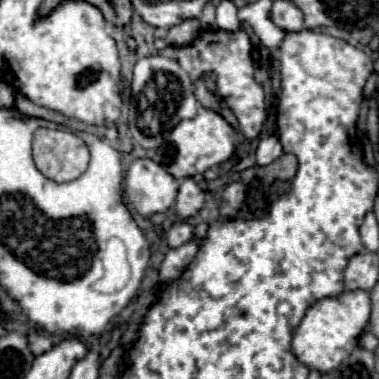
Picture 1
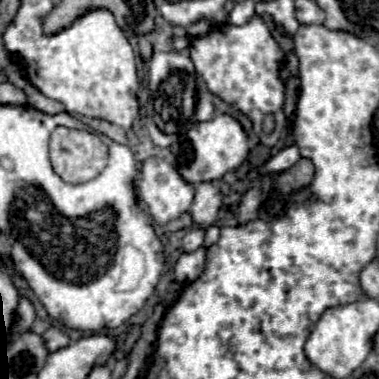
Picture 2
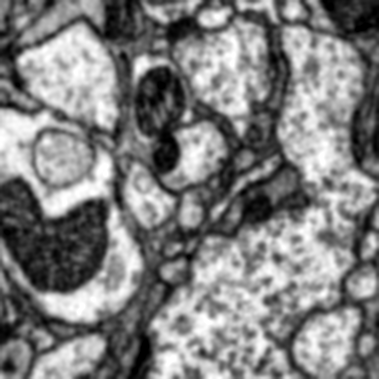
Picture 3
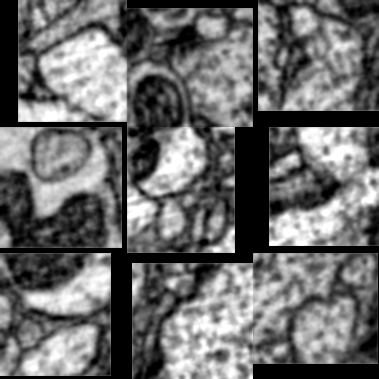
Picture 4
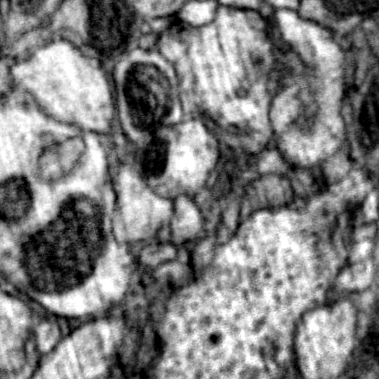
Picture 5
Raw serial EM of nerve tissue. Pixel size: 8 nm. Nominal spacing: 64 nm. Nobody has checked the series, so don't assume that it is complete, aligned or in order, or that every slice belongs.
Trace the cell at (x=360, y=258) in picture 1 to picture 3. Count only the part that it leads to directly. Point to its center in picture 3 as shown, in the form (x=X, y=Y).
(x=362, y=285)

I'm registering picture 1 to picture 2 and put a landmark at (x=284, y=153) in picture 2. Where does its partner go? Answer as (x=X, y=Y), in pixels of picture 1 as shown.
(x=267, y=153)

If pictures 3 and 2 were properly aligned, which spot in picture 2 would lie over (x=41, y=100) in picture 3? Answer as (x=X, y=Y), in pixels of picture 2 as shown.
(x=58, y=98)

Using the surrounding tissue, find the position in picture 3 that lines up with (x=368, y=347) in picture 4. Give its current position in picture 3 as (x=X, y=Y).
(x=370, y=363)

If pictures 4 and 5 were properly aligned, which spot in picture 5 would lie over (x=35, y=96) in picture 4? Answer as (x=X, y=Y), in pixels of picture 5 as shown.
(x=8, y=103)

